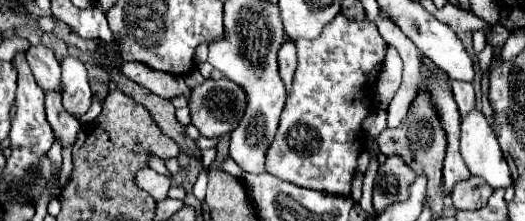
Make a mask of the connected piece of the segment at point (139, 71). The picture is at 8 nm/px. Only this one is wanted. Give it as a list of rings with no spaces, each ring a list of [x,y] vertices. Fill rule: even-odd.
[[[123,63],[121,73],[131,79],[131,81],[139,81],[143,87],[151,89],[155,95],[165,97],[165,99],[173,99],[173,97],[185,97],[189,101],[191,89],[185,85],[183,77],[177,75],[177,81],[173,79],[171,73],[163,73],[163,71],[153,71],[141,63]]]

